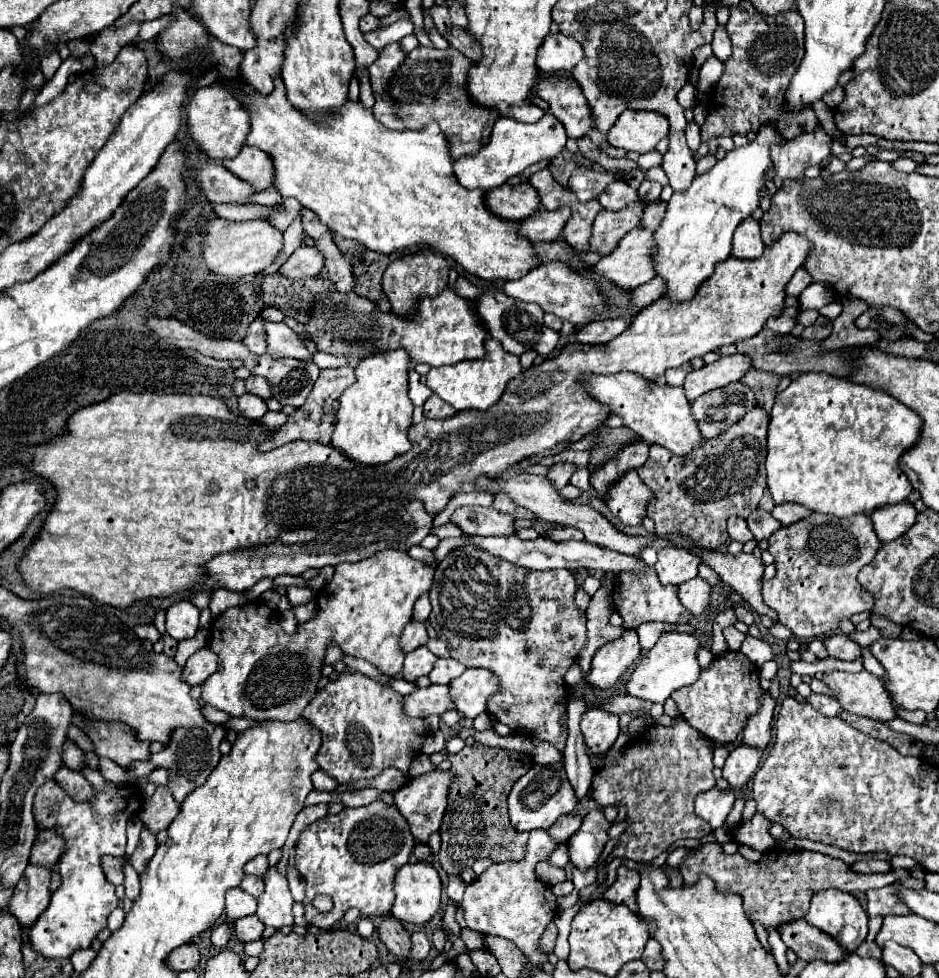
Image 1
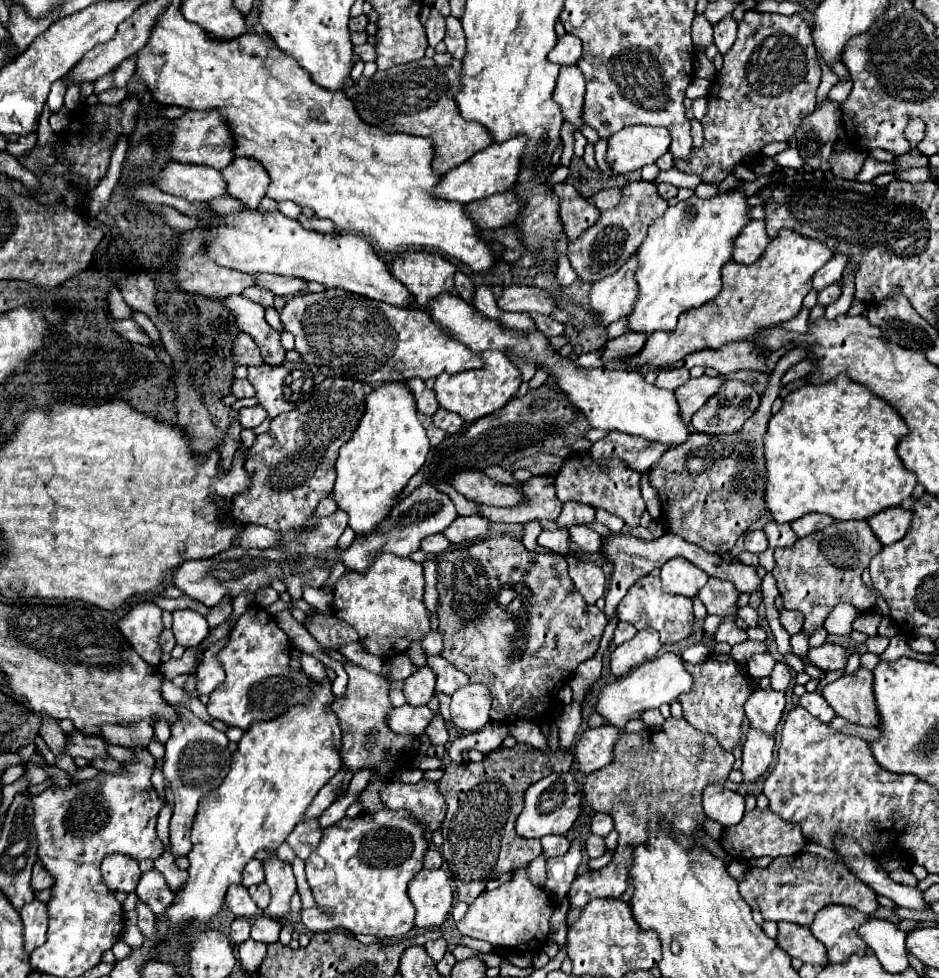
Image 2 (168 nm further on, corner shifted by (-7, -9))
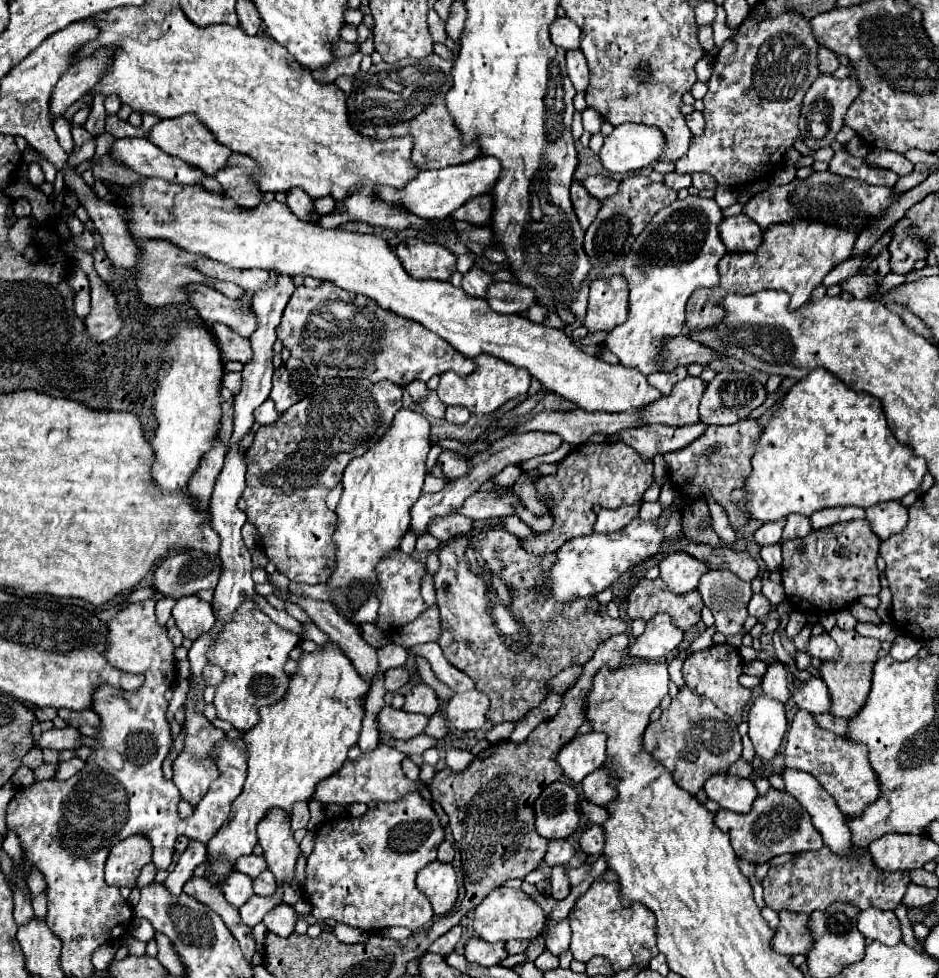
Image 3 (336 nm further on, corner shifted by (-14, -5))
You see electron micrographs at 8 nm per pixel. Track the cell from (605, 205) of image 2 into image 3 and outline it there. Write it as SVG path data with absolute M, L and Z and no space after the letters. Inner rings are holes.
M599 174L599 176L587 176L587 180L583 180L583 186L597 200L605 200L607 196L613 196L617 192L619 182L611 176L601 176Z

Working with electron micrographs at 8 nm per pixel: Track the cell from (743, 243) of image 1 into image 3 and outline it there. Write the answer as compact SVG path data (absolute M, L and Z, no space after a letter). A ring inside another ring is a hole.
M731 216L723 218L719 224L719 236L729 252L751 252L763 240L763 230L747 216Z

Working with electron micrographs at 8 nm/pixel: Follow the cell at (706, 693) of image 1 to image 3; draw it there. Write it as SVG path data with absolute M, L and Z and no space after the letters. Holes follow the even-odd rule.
M713 644L707 650L701 652L693 652L685 662L683 662L683 678L685 684L695 690L701 696L707 696L709 700L713 700L713 704L717 708L721 708L727 716L731 716L737 724L741 722L743 716L743 708L751 698L751 690L743 688L739 684L739 676L743 672L743 664L741 664L741 656L737 652L737 648L729 646L729 644Z

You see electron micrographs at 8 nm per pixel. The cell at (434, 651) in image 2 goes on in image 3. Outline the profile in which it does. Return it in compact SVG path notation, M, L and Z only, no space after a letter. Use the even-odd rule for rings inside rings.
M427 606L427 610L417 620L399 628L393 634L393 642L403 646L403 648L411 648L411 646L423 644L423 642L437 642L439 632L441 632L439 608L437 606Z

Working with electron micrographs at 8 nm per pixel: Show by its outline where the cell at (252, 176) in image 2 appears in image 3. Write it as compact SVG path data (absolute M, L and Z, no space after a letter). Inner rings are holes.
M231 154L227 164L213 174L213 178L223 186L225 196L233 198L241 208L251 208L261 202L261 192L251 176L253 168L255 162L251 158Z

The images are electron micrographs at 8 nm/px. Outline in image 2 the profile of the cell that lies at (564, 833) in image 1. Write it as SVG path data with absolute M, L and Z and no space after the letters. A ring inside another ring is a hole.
M544 836L542 840L542 850L546 858L564 856L568 852L568 846L570 846L570 840L566 836Z

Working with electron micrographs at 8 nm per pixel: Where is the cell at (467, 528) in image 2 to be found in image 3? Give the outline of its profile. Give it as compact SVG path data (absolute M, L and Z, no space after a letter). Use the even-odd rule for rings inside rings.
M447 514L447 516L435 516L429 526L427 526L427 532L431 536L435 536L439 542L447 542L455 536L461 536L461 534L467 534L469 530L473 528L473 522L467 520L465 516L459 516L459 514Z

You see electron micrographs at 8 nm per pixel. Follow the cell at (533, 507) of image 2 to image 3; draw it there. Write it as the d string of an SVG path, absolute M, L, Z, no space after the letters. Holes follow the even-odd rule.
M475 492L471 494L461 508L457 508L457 514L467 516L471 520L489 520L489 518L501 518L513 514L513 504L521 502L515 492L507 494L495 494L495 492Z

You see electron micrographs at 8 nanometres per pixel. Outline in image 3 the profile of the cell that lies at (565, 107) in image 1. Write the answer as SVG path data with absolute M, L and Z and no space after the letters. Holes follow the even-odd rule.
M581 50L567 52L567 74L575 86L577 92L585 92L587 80L589 80L589 68L585 62L585 56Z

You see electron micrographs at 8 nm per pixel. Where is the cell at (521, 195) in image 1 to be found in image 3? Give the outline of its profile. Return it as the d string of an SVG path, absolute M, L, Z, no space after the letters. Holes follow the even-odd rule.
M483 194L483 196L475 196L473 200L467 200L467 204L457 208L453 212L453 218L465 220L475 226L489 226L491 212L493 212L493 198L489 194Z

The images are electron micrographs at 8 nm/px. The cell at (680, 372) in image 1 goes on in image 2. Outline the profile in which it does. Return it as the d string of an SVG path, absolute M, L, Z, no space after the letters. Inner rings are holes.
M674 368L674 370L662 370L656 378L656 386L658 388L666 388L666 390L676 390L678 386L686 384L690 380L690 374L686 368Z

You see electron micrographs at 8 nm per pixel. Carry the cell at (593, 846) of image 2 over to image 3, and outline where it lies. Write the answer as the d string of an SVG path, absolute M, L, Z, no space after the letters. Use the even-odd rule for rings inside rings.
M589 822L587 830L579 838L579 846L585 854L601 854L603 852L603 828L599 824Z

